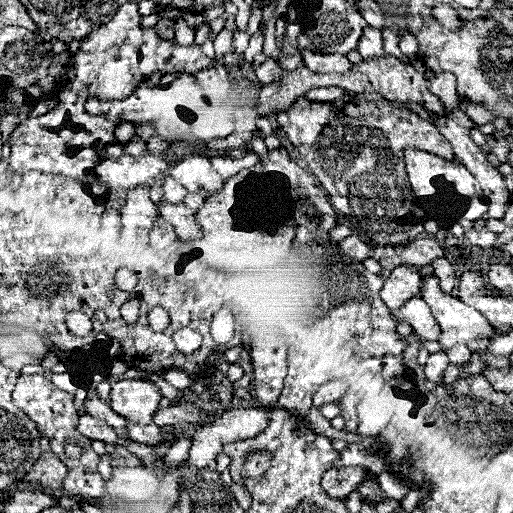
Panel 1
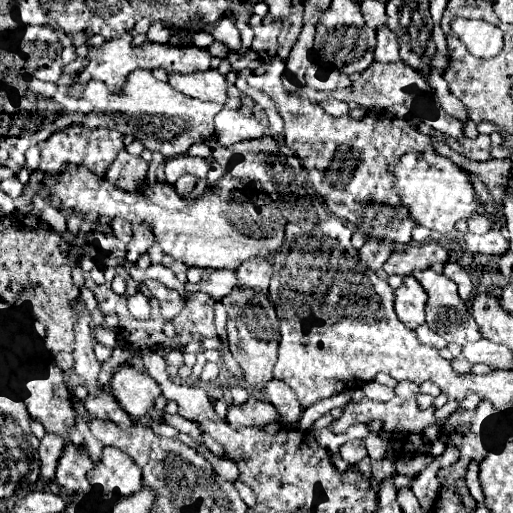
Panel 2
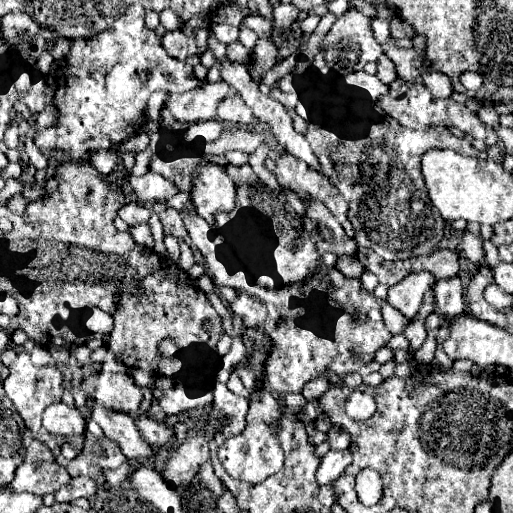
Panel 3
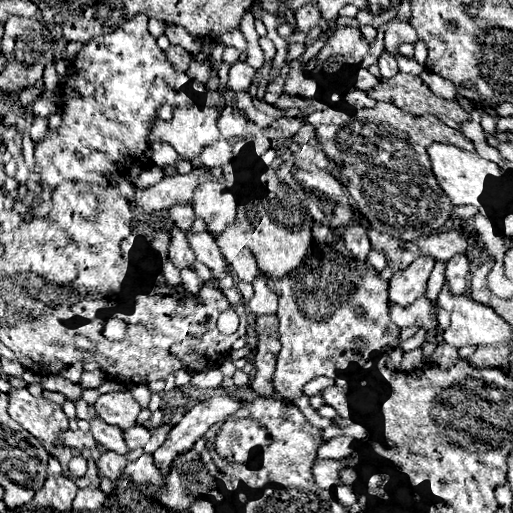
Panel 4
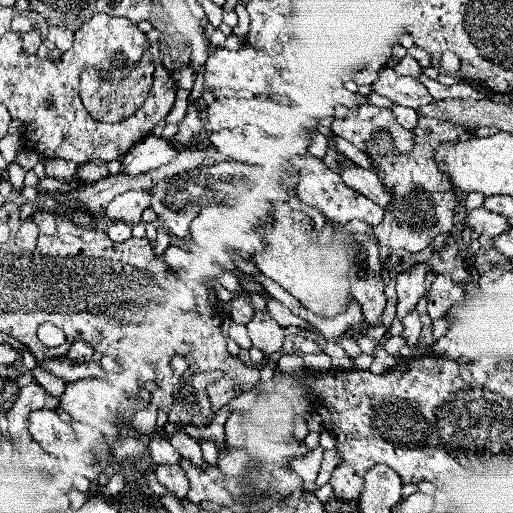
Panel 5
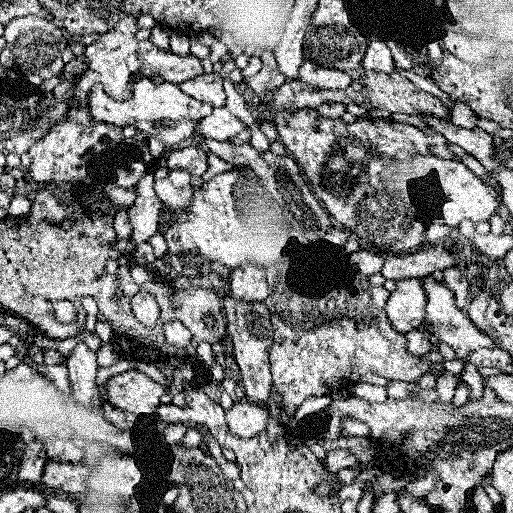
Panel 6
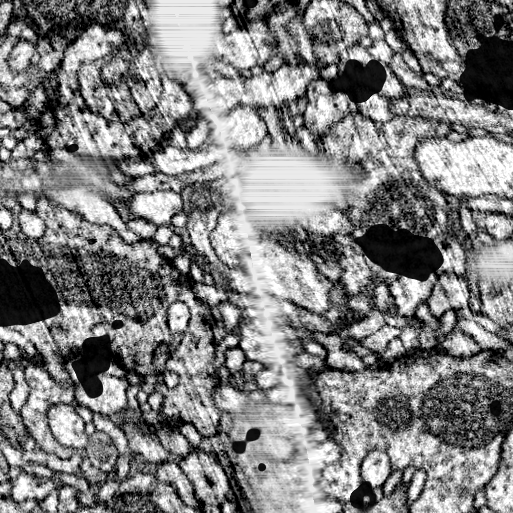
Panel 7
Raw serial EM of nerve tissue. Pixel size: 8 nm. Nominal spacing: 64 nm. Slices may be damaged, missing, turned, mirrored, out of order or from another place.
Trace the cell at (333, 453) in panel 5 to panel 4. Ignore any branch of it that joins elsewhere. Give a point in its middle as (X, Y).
(336, 449)

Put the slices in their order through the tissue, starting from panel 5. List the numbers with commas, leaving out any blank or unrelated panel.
5, 7, 3, 4, 1, 6, 2

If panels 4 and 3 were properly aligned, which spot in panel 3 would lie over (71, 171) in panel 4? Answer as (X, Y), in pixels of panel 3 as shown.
(67, 157)

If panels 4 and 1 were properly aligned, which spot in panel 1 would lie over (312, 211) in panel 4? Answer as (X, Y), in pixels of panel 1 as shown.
(303, 224)

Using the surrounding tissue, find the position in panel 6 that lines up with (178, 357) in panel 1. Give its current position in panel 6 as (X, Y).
(172, 352)

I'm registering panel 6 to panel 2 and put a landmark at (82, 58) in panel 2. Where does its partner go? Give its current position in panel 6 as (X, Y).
(84, 56)

